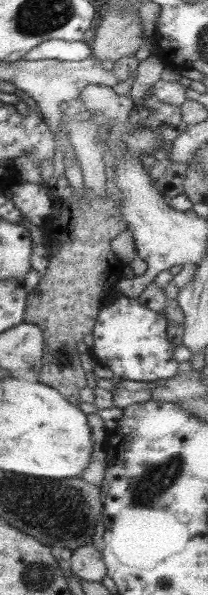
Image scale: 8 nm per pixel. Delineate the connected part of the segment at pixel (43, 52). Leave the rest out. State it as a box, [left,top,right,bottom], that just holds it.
[23,39,92,61]

